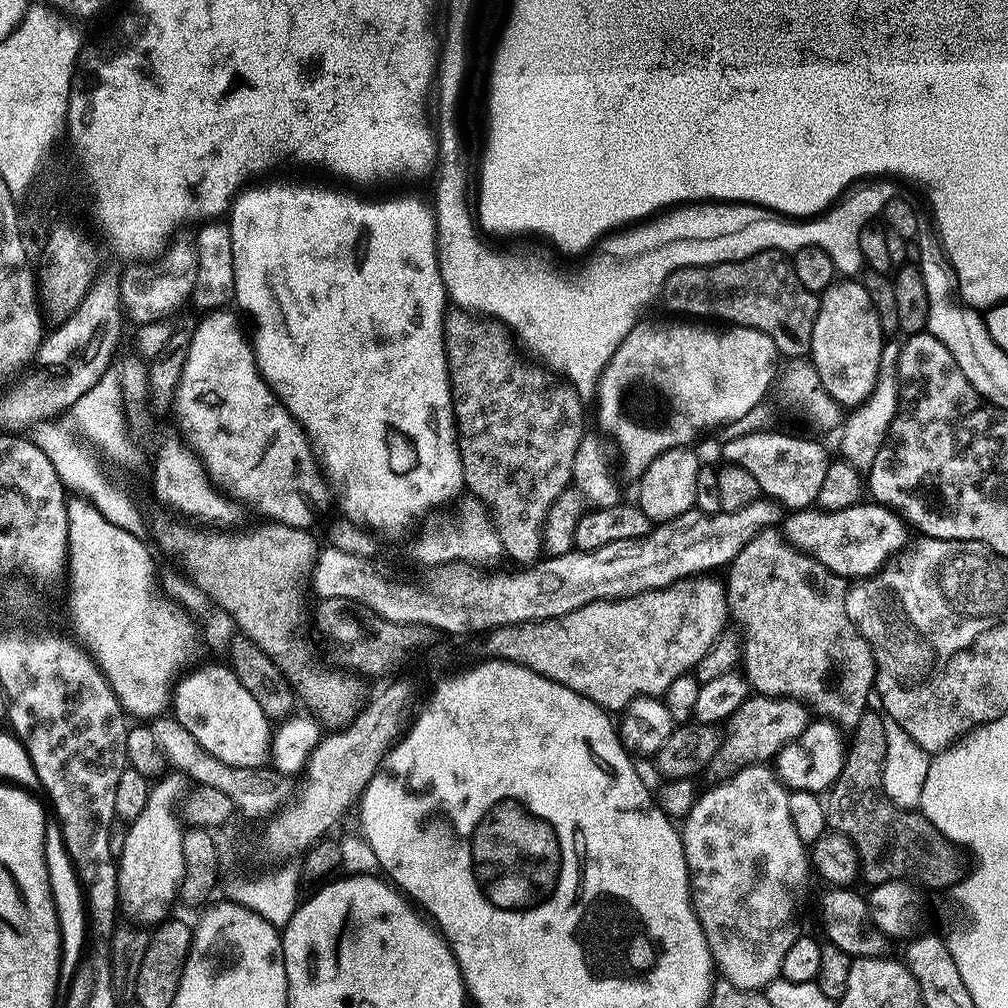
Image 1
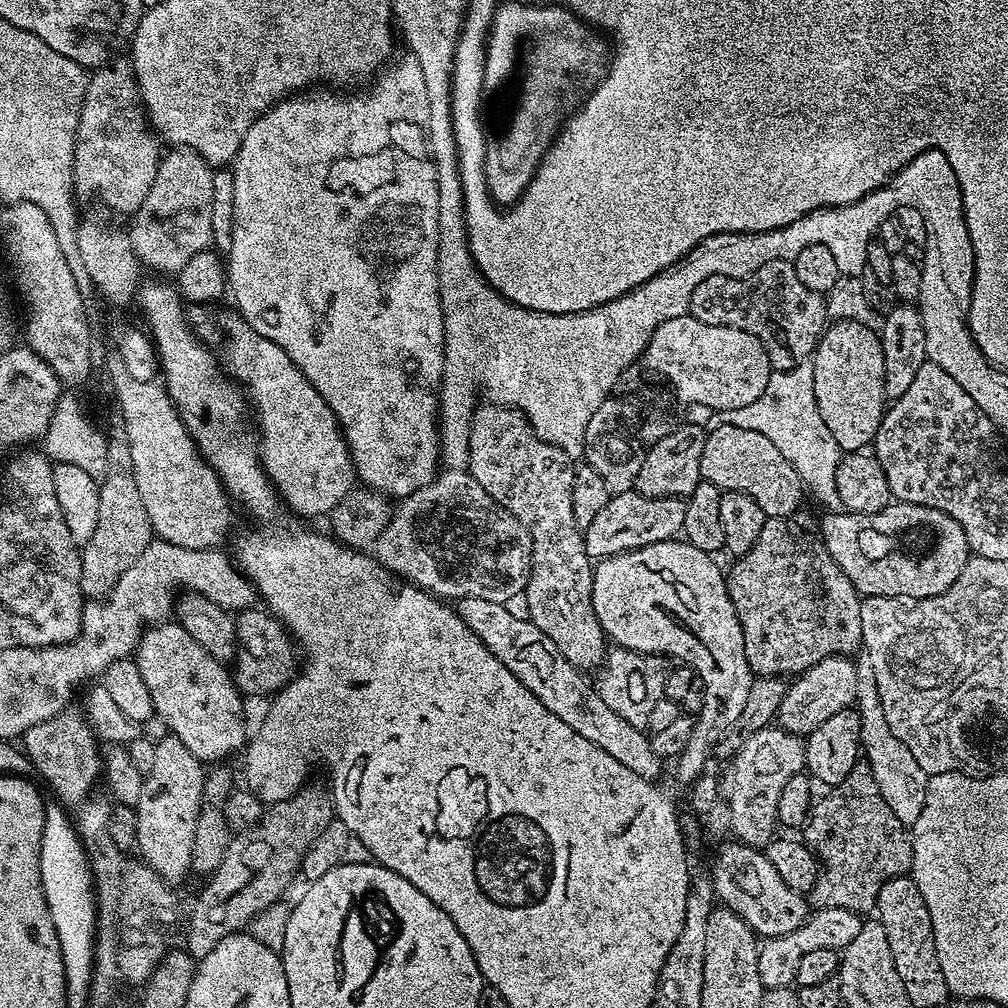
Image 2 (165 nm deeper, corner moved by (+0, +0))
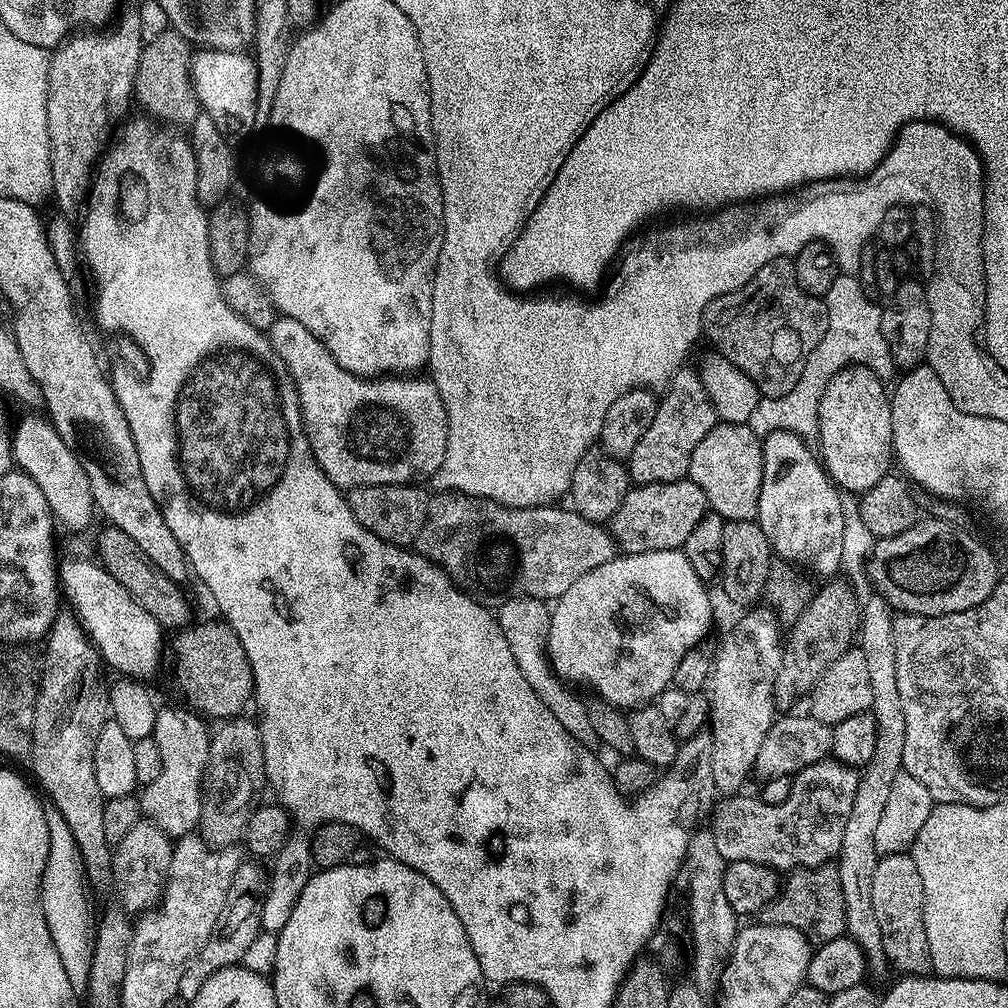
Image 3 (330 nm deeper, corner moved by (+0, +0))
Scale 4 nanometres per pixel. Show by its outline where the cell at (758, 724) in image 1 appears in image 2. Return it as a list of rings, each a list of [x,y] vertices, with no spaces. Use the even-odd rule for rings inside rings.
[[[831,656],[810,666],[795,677],[784,689],[784,697],[778,713],[779,727],[785,728],[787,732],[792,732],[796,736],[806,738],[814,730],[818,730],[818,726],[822,726],[826,718],[852,708],[857,699],[856,668],[851,664],[852,662],[851,659],[843,656]]]

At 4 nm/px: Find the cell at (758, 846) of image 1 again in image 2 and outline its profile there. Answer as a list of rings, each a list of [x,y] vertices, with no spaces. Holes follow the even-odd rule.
[[[769,726],[758,730],[736,751],[730,761],[732,781],[726,786],[726,824],[739,843],[753,846],[765,846],[774,839],[772,831],[778,828],[776,810],[782,786],[790,778],[805,771],[805,741],[792,732],[779,726]]]

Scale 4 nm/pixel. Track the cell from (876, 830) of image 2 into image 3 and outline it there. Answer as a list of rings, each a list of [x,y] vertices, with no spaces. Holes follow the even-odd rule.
[[[822,872],[817,874],[805,874],[796,876],[789,880],[784,880],[782,890],[778,891],[776,897],[762,912],[763,919],[769,924],[785,924],[791,928],[796,928],[799,932],[815,938],[817,941],[833,940],[846,932],[846,902],[842,898],[842,886],[840,879],[834,878],[832,872]]]

